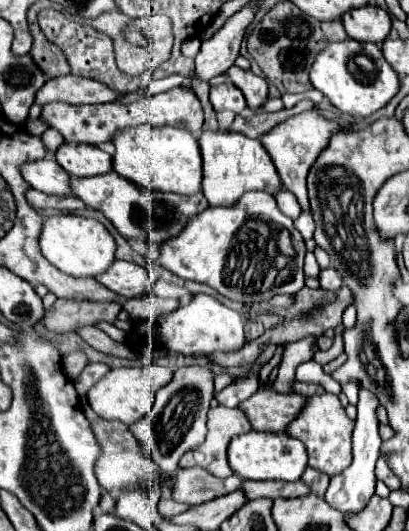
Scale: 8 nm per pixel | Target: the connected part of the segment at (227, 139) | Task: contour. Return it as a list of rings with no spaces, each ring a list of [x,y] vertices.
[[[216,129],[216,131],[204,131],[198,137],[198,145],[200,145],[200,155],[202,155],[202,189],[204,189],[204,195],[210,205],[234,205],[246,191],[258,191],[260,185],[266,185],[266,191],[270,191],[272,195],[276,195],[280,191],[278,171],[276,171],[270,155],[266,153],[264,145],[258,139],[250,139],[250,137],[244,137],[242,133],[234,133],[234,131]]]

